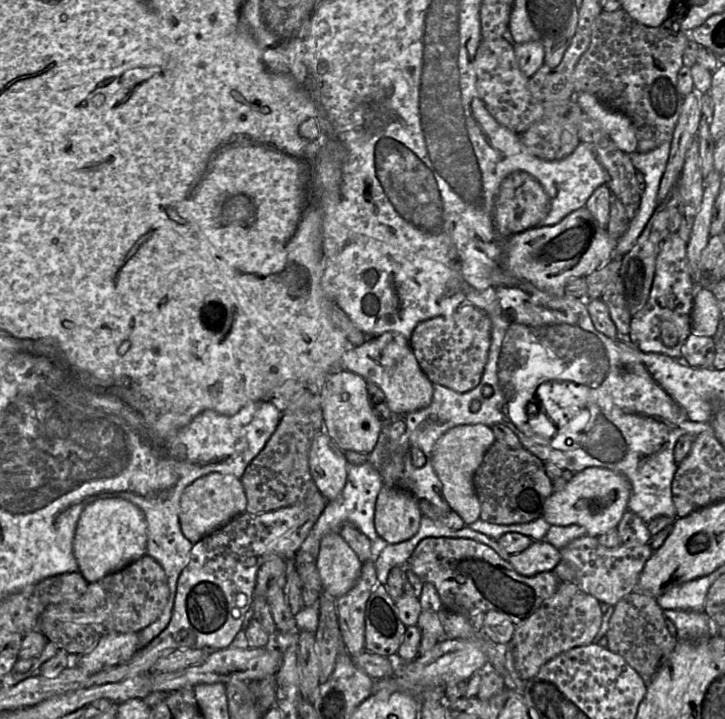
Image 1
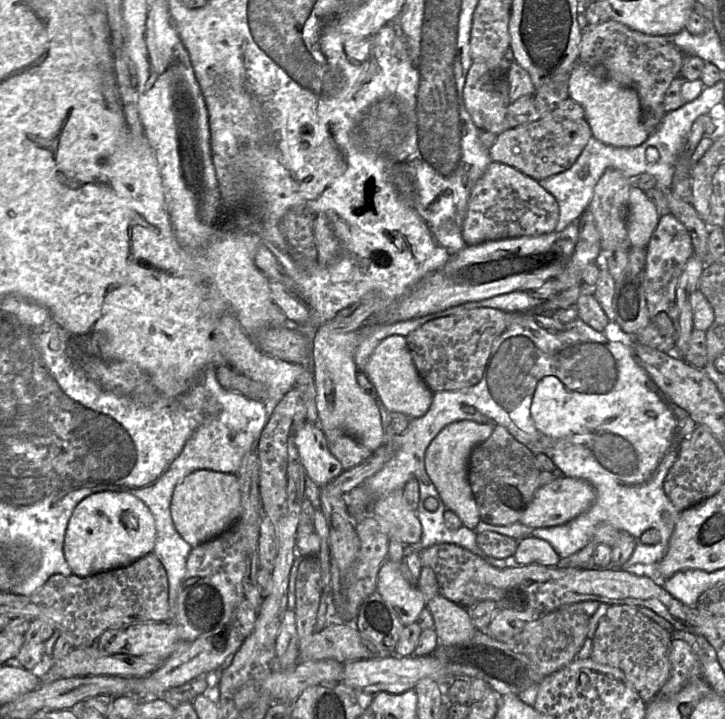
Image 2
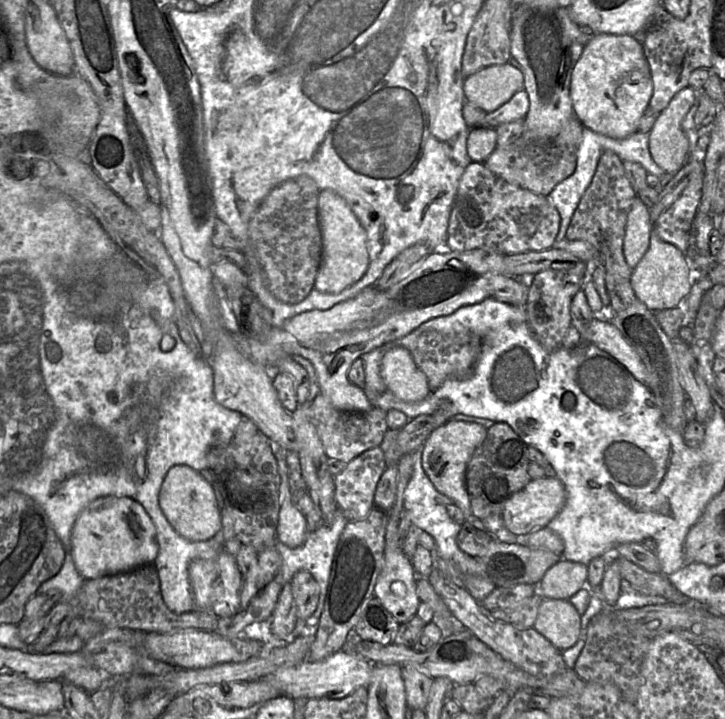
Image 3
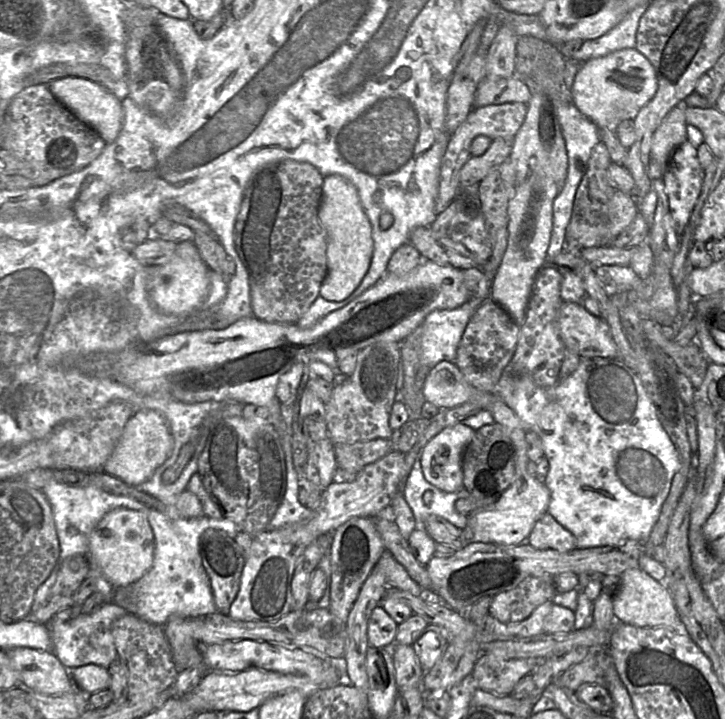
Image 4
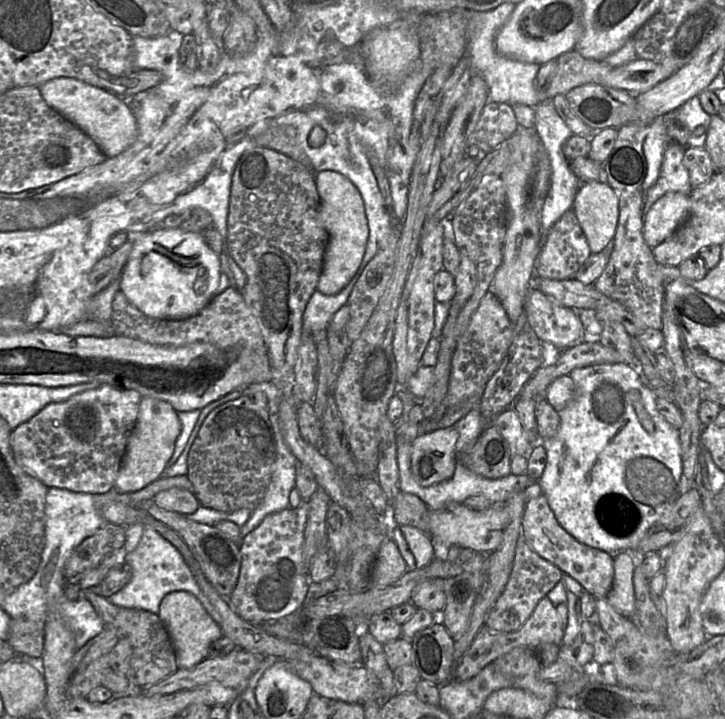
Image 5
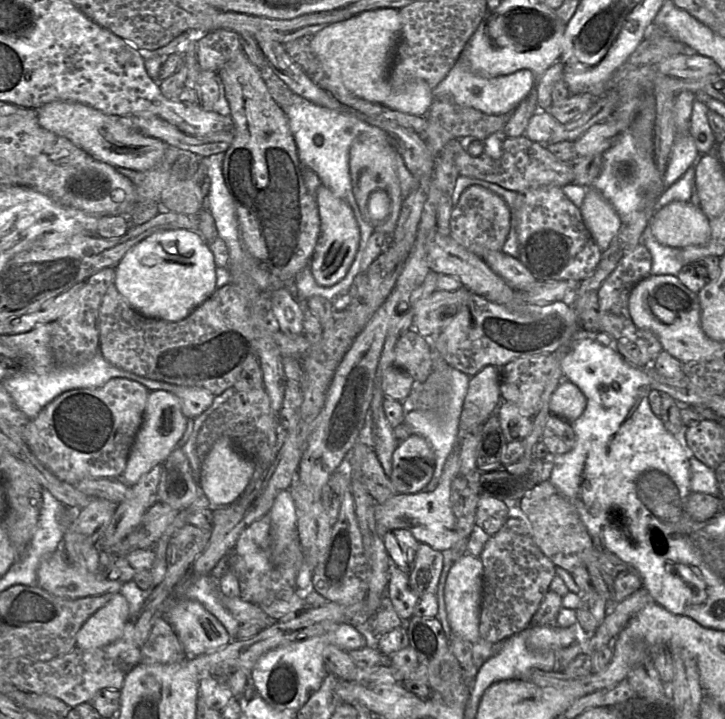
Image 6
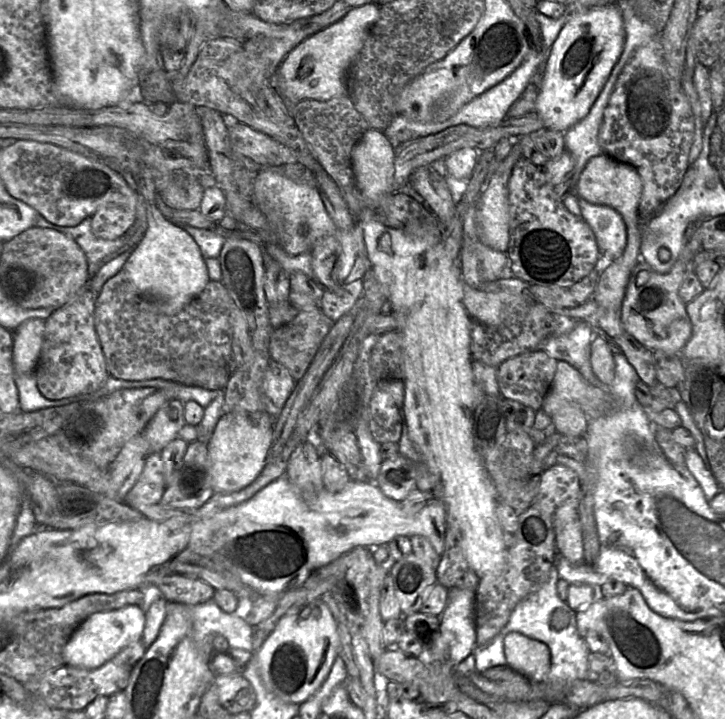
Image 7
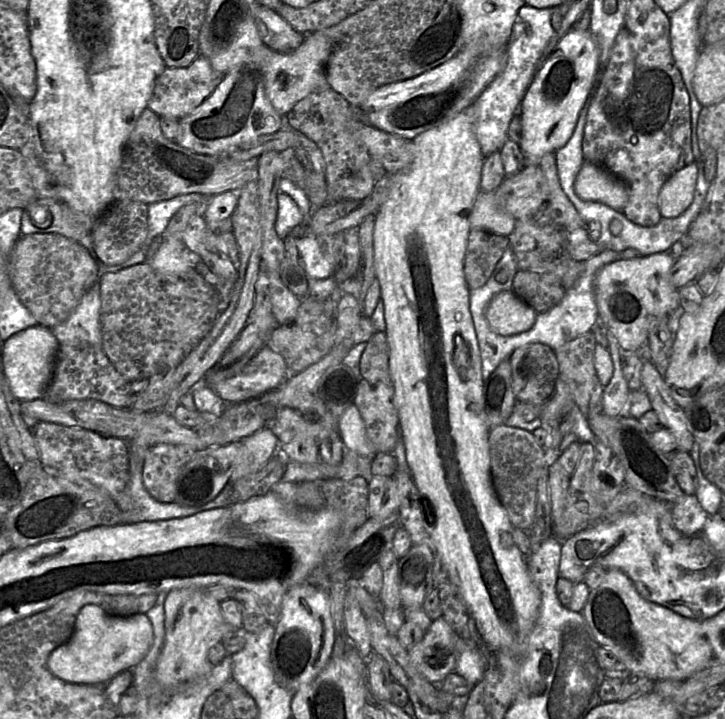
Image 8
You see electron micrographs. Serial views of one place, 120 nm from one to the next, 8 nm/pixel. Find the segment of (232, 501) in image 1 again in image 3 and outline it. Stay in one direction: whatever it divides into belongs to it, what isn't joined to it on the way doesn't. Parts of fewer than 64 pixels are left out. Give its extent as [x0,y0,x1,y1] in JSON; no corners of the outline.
[159,466,222,541]

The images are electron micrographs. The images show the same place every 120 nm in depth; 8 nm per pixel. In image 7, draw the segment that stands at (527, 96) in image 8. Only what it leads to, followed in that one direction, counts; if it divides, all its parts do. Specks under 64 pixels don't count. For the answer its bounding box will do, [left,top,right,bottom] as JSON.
[535,4,625,132]

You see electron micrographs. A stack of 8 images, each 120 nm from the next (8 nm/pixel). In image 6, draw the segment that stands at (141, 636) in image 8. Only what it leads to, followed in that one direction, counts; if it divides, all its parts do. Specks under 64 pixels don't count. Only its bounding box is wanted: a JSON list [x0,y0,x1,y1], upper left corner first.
[76,592,130,650]

